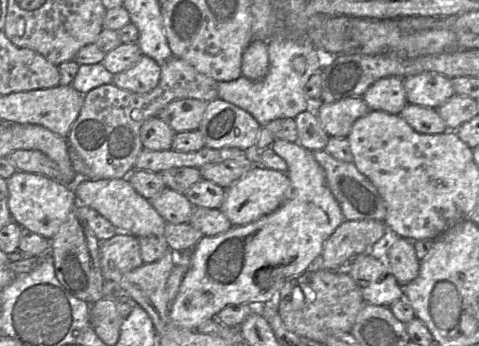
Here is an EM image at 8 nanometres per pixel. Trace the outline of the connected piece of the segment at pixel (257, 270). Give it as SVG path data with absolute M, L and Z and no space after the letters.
M276 139L271 148L288 165L287 175L292 184L291 198L255 222L235 226L216 236L204 236L195 245L189 252L189 266L179 292L170 305L170 317L176 325L196 330L203 323L216 318L228 305L248 304L257 308L264 303L274 303L289 277L300 276L318 263L325 242L345 221L340 205L327 185L325 172L312 151L298 142L281 139Z

